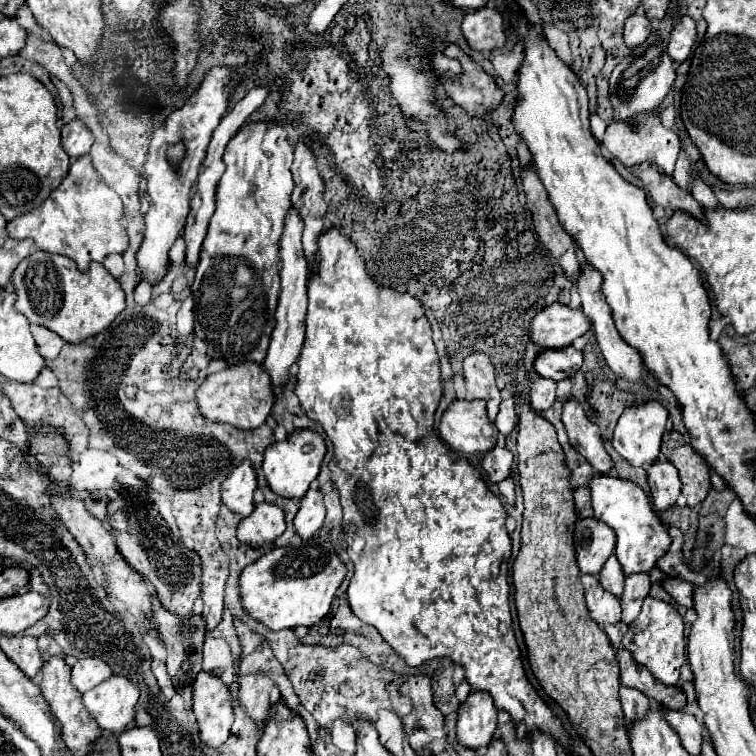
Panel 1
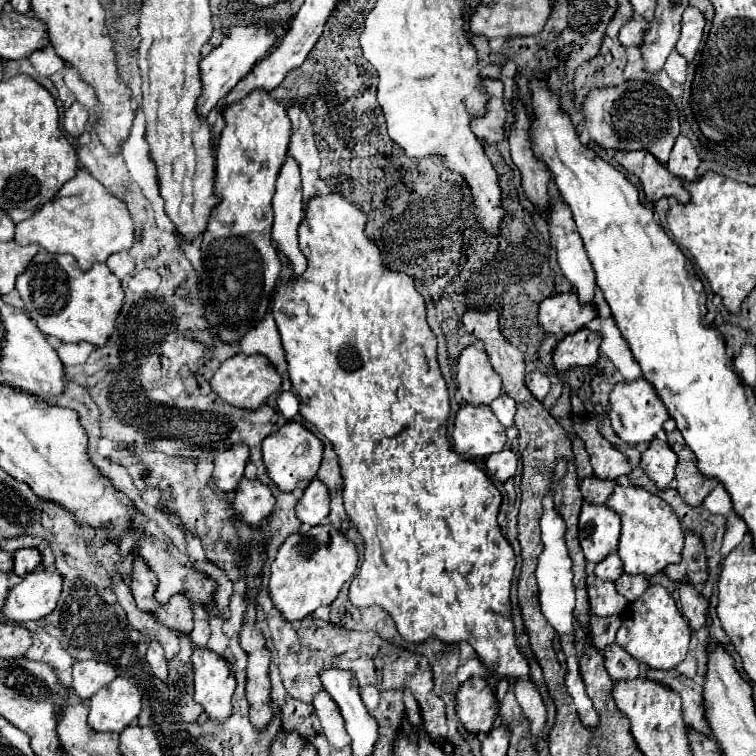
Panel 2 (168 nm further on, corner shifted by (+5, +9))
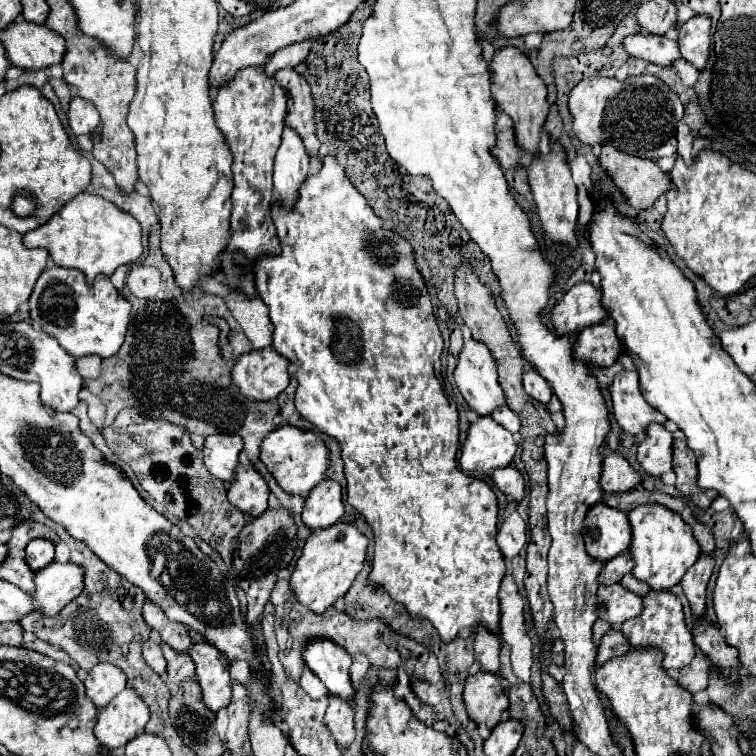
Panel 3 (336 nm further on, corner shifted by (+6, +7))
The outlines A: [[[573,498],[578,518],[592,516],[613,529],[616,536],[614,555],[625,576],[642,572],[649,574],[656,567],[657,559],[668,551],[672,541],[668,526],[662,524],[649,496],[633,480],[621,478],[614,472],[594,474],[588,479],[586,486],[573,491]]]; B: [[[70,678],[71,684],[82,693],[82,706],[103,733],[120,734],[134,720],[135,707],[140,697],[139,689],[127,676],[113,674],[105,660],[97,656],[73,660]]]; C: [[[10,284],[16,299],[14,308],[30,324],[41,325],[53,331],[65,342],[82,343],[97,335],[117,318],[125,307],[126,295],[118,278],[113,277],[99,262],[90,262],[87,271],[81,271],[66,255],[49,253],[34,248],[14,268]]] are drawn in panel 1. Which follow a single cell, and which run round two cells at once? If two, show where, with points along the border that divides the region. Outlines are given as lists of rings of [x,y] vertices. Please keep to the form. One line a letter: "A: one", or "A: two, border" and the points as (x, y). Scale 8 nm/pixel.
A: two, border (585, 486), (589, 491), (592, 516)
B: two, border (112, 674), (97, 684), (82, 694)
C: one

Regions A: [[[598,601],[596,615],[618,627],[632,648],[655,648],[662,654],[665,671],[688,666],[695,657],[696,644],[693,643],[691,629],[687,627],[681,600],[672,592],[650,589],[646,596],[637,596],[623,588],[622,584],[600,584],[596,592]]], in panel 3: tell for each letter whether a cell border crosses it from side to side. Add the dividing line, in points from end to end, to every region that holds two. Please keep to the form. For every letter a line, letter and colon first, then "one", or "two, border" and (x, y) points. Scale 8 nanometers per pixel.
A: two, border (642, 597), (641, 611), (625, 620), (618, 627)

